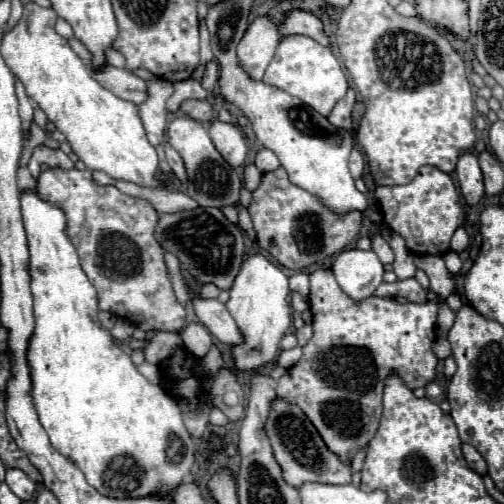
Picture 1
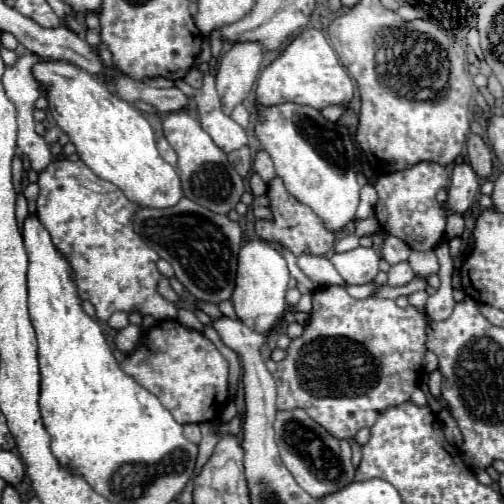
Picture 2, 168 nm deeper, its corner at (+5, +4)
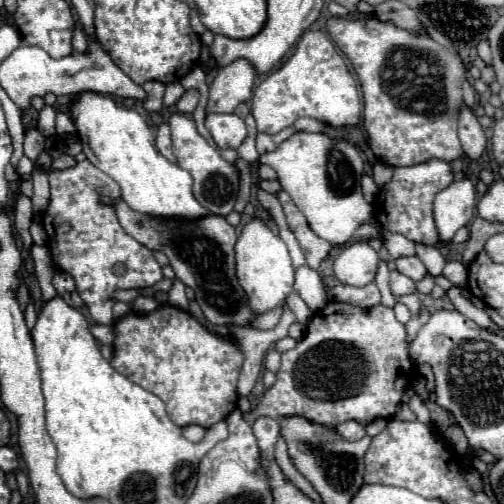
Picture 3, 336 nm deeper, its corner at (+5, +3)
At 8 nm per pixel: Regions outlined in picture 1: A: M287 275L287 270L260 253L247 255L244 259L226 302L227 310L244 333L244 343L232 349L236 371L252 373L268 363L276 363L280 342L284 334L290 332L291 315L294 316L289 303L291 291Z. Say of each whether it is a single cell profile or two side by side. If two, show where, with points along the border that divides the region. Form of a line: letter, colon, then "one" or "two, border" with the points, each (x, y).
A: one

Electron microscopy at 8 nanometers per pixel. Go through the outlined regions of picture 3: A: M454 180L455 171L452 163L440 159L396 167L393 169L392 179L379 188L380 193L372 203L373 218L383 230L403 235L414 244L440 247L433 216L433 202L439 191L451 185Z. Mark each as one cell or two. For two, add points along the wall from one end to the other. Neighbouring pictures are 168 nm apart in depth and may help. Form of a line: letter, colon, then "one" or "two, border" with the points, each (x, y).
A: one

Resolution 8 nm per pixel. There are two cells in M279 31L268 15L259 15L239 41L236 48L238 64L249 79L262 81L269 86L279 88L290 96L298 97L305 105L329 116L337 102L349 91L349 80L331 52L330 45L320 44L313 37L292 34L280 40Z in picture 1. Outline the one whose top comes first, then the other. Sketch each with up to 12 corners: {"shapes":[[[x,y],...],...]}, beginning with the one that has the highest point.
{"shapes":[[[259,15],[236,48],[249,79],[262,81],[279,31]],[[280,40],[262,82],[329,116],[349,91],[330,45]]]}

